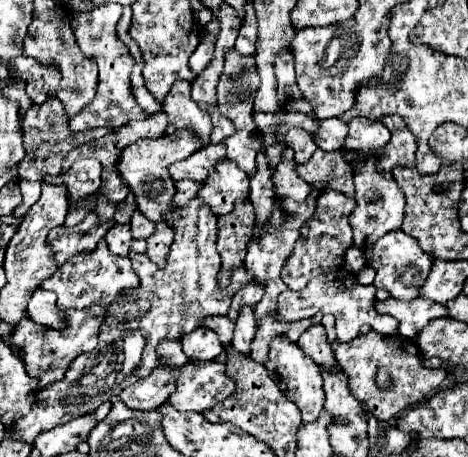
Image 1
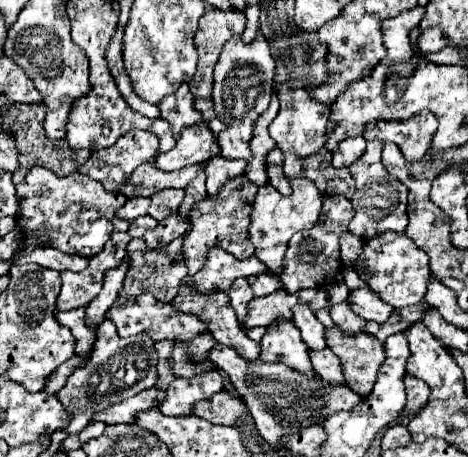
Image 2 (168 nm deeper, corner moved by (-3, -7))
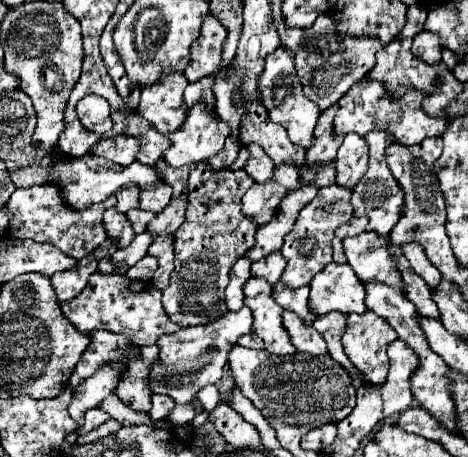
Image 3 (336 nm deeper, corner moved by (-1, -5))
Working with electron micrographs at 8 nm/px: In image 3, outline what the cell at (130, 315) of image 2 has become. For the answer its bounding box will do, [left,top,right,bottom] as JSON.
[60,274,180,344]

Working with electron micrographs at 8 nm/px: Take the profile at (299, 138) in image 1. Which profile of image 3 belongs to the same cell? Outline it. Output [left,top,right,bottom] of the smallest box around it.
[258,46,320,148]

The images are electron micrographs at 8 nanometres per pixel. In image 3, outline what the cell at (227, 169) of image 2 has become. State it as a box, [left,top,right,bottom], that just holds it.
[210,138,240,170]

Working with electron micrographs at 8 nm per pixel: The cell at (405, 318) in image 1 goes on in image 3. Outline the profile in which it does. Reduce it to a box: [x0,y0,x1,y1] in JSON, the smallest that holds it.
[310,262,368,316]

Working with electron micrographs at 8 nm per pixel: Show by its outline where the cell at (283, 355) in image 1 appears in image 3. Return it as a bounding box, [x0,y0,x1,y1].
[244,278,296,354]

